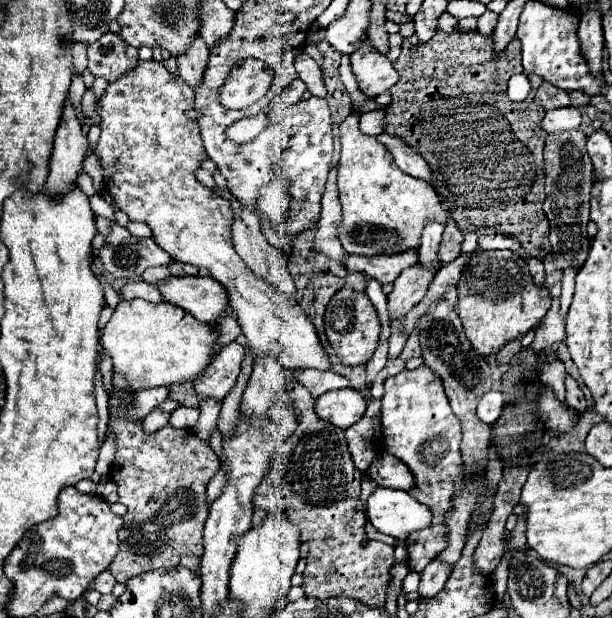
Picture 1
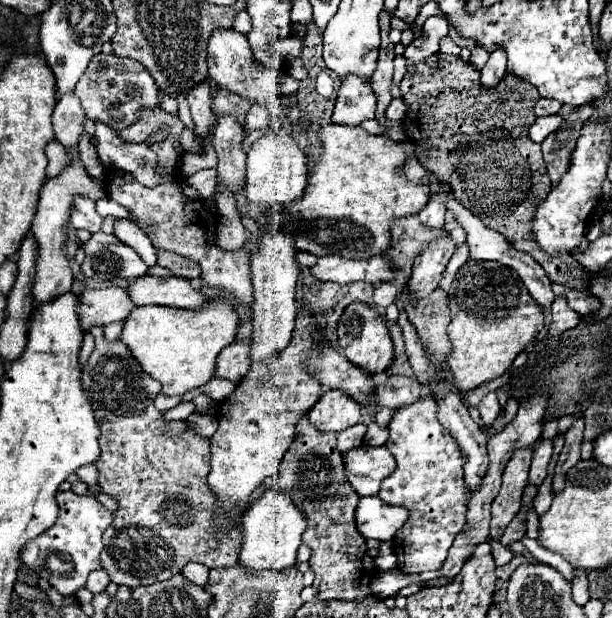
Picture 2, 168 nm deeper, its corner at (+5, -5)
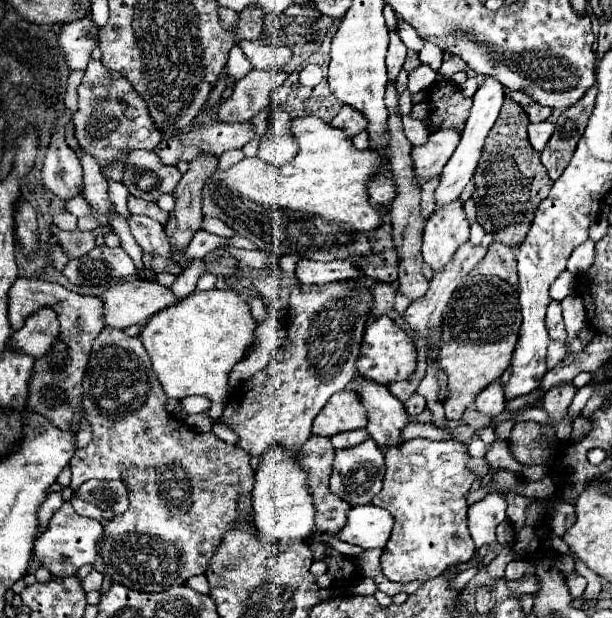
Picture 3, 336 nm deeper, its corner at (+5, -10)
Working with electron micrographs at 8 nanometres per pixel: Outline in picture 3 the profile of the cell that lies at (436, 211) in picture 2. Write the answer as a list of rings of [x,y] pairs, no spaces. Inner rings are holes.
[[[486,78],[484,84],[478,88],[478,92],[474,94],[474,104],[472,104],[472,110],[470,110],[470,116],[466,120],[466,126],[464,126],[464,132],[462,132],[462,140],[456,148],[456,152],[452,154],[452,158],[448,160],[448,164],[444,166],[444,172],[442,172],[442,182],[436,190],[436,204],[442,206],[442,204],[448,204],[452,202],[454,198],[460,196],[460,192],[464,190],[464,186],[470,182],[470,178],[474,176],[474,170],[476,170],[476,164],[480,160],[480,154],[482,154],[482,148],[484,148],[484,140],[490,132],[490,128],[494,126],[496,118],[498,118],[498,112],[500,112],[500,106],[504,102],[504,86],[500,86],[498,80],[494,78]]]

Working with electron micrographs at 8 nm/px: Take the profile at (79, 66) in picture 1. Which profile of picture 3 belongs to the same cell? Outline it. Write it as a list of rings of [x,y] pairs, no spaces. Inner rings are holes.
[[[82,152],[82,168],[84,168],[84,178],[86,178],[82,196],[93,210],[93,214],[78,218],[78,228],[94,230],[98,226],[109,225],[109,215],[115,212],[114,204],[108,196],[108,180],[104,178],[98,162],[94,162],[94,158],[86,152]]]

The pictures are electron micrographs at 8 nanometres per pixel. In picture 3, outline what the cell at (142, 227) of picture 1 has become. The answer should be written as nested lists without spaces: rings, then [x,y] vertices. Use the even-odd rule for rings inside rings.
[[[80,196],[80,198],[70,198],[70,202],[66,202],[66,210],[70,214],[74,214],[76,218],[84,216],[84,214],[90,214],[90,206],[86,204],[86,200]]]

